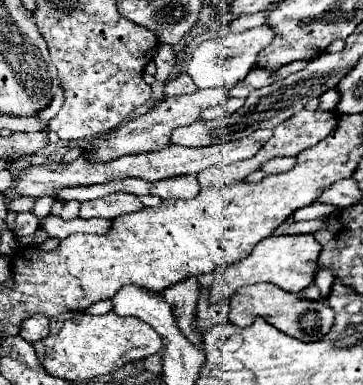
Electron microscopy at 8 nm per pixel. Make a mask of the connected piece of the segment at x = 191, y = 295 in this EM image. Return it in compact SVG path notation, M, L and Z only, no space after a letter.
M190 276L178 284L172 284L170 288L162 290L162 298L170 304L172 314L182 330L182 334L196 346L202 348L202 334L194 330L194 310L196 310L196 300L200 296L200 282L196 276Z

